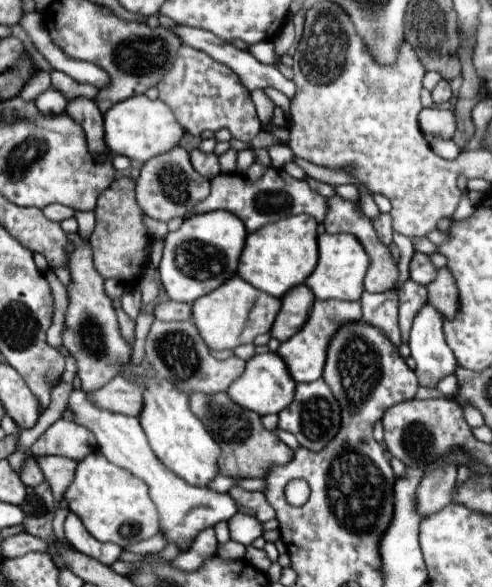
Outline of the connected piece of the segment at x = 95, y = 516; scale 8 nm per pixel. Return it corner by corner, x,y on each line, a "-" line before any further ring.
90,453
78,463
74,481
66,489
64,499
68,501
68,509
82,519
84,527
98,541
110,541
124,547
160,531
158,509
148,495
148,485
124,467
110,463
102,453

